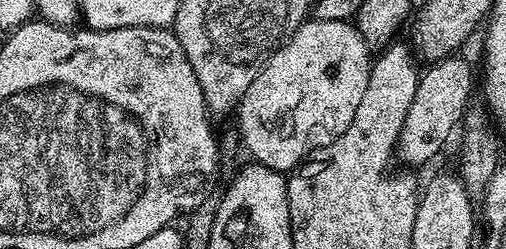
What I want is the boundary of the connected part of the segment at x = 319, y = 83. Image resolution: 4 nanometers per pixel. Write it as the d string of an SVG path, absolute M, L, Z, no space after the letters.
M313 19L303 21L301 27L292 36L286 38L273 55L266 58L264 64L258 70L256 79L248 87L248 91L238 103L236 110L238 129L242 132L242 141L246 144L247 151L254 156L251 158L257 164L269 169L292 171L297 165L301 165L315 149L320 149L322 146L330 144L331 141L336 140L344 131L348 131L348 127L352 123L352 115L356 115L356 107L360 107L360 99L368 88L368 75L370 74L371 64L372 50L364 43L357 24L349 21L315 21Z

